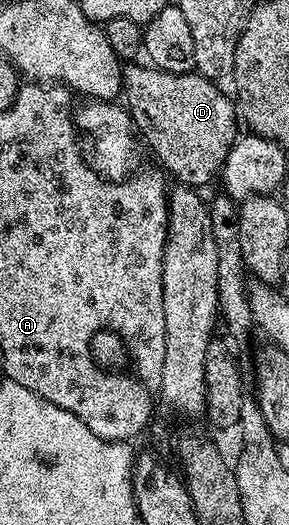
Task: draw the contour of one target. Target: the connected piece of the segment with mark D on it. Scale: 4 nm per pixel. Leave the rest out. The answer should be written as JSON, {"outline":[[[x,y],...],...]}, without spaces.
{"outline":[[[132,61],[123,68],[124,86],[122,88],[122,99],[126,104],[127,111],[132,117],[132,122],[135,123],[135,130],[140,133],[145,131],[144,139],[150,146],[152,146],[153,153],[160,158],[161,164],[159,163],[159,166],[163,168],[171,178],[173,175],[173,177],[176,178],[175,182],[177,184],[191,187],[193,189],[204,189],[204,186],[206,186],[215,175],[217,178],[217,176],[221,174],[226,157],[232,148],[232,144],[235,143],[238,138],[238,130],[236,131],[236,123],[238,124],[238,107],[234,102],[233,96],[231,94],[223,95],[223,93],[216,88],[219,86],[217,86],[213,80],[207,79],[205,75],[193,73],[192,71],[183,71],[183,73],[179,75],[173,71],[159,71],[158,68],[151,65],[143,65],[144,67],[139,67],[138,64],[139,62]]]}

